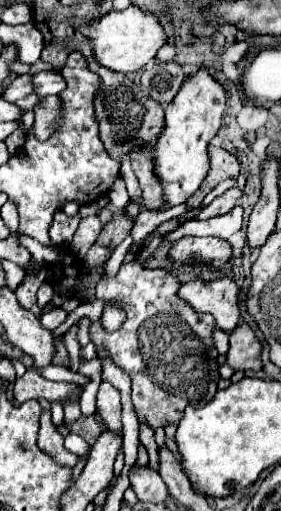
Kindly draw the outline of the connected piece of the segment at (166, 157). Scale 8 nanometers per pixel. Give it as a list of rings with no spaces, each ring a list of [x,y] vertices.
[[[199,67],[195,75],[187,77],[165,111],[165,129],[155,143],[155,173],[163,183],[167,207],[185,203],[205,179],[209,171],[209,157],[207,145],[217,135],[221,127],[221,117],[225,111],[225,89],[213,75]]]

